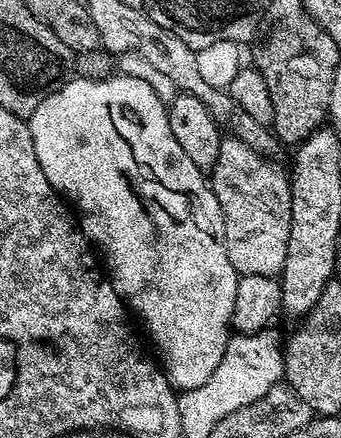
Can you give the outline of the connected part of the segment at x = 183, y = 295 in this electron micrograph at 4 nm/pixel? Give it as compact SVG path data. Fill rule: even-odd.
M120 73L103 81L73 77L55 93L51 93L51 97L42 101L39 109L35 109L33 114L28 116L27 122L31 141L35 145L35 157L39 157L39 165L43 169L47 181L78 212L82 211L82 215L79 215L79 226L85 232L85 238L103 256L108 278L117 294L121 296L122 300L127 301L132 310L134 307L135 310L141 311L150 337L157 342L157 347L161 350L162 357L165 358L163 370L168 375L169 382L178 392L190 391L203 385L203 381L207 381L207 377L211 377L211 373L215 373L219 361L223 361L223 349L231 334L233 310L235 309L235 289L239 276L227 257L225 215L221 212L221 206L215 197L206 172L197 168L195 161L191 161L191 157L187 157L187 153L183 153L179 141L175 141L175 133L171 133L166 104L162 103L160 97L155 93L155 89L151 89L151 85L147 85L147 81L139 81L135 77L127 77Z

